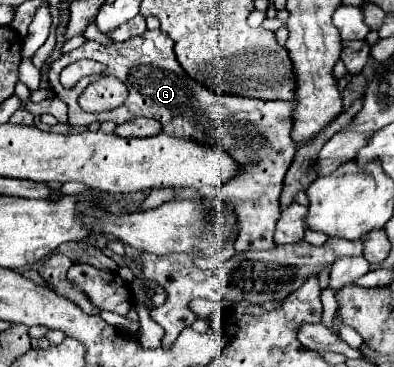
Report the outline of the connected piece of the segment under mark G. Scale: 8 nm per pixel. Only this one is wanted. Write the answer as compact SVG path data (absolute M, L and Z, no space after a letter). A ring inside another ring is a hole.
M146 30L142 36L128 38L124 42L112 42L108 46L86 40L80 48L58 58L50 66L48 80L54 94L68 104L68 120L72 126L90 126L92 122L104 122L104 120L112 120L114 124L124 124L136 116L148 116L148 118L160 120L162 130L170 136L192 138L202 144L214 142L224 150L228 150L234 156L234 160L244 164L244 170L240 172L240 176L236 176L236 180L230 180L230 184L214 192L218 200L230 202L230 208L240 222L240 236L234 242L234 248L236 252L270 250L276 246L274 228L280 218L278 196L282 190L284 174L296 152L296 144L290 140L290 130L292 130L290 114L292 114L294 102L256 100L256 98L242 98L242 96L220 98L186 76L186 72L176 62L172 46L174 46L174 40L162 30ZM82 58L96 60L106 68L102 74L86 76L76 84L76 88L66 90L60 84L60 72L68 64ZM98 76L120 78L128 88L128 98L122 106L114 110L88 114L78 106L78 96L90 82L98 80Z

